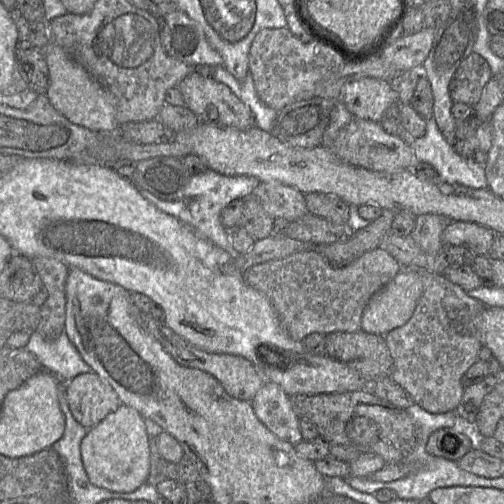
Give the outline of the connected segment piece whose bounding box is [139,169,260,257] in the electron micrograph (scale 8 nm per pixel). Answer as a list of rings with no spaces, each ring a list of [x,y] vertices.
[[[208,169],[203,173],[191,175],[181,196],[175,200],[166,201],[156,197],[147,190],[139,191],[143,198],[159,210],[188,224],[200,236],[236,257],[238,255],[235,254],[232,248],[229,233],[220,223],[221,212],[232,201],[246,199],[250,196],[259,183],[260,181],[253,176],[227,176]]]

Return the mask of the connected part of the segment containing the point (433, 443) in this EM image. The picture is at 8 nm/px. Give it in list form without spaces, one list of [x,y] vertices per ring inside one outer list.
[[[453,427],[434,431],[428,438],[428,454],[457,461],[473,449],[471,440]]]

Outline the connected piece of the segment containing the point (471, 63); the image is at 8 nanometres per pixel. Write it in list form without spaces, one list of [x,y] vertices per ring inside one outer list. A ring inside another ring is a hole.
[[[471,53],[456,70],[450,83],[453,103],[461,102],[474,107],[491,78],[492,71],[486,59]]]

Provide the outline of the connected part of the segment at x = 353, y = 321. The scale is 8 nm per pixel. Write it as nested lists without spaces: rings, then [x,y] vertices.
[[[380,247],[343,267],[334,267],[320,253],[307,250],[252,266],[243,273],[243,278],[269,298],[286,333],[302,341],[312,333],[361,330],[362,314],[370,298],[400,271],[398,261]]]

